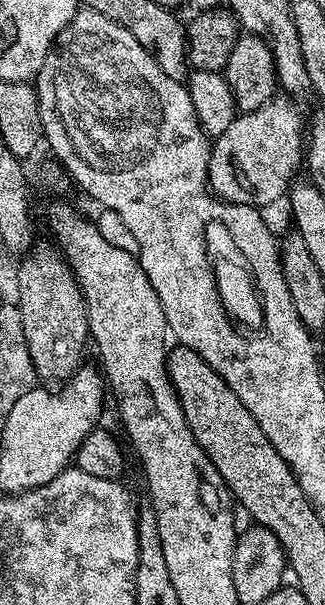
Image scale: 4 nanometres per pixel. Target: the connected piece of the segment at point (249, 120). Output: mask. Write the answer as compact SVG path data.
M275 96L251 113L234 118L228 131L212 145L210 187L215 197L237 205L265 207L287 196L295 180L294 172L304 161L304 121L302 113L286 97Z

